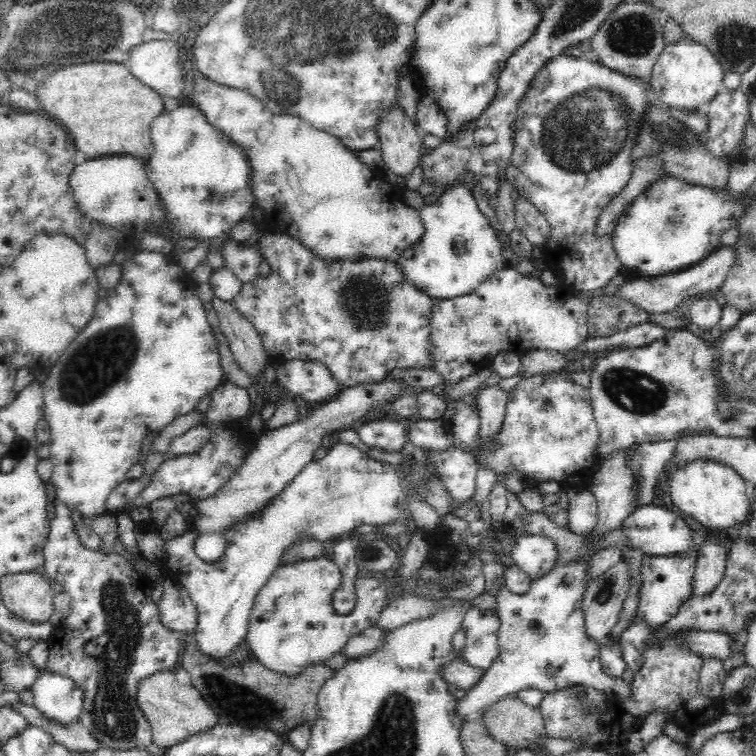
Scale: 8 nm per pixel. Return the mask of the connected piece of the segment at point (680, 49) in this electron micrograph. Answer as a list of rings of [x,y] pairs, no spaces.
[[[684,36],[672,41],[662,50],[653,66],[650,82],[656,98],[668,104],[671,111],[694,112],[723,90],[725,70],[705,45],[698,44],[692,37]]]

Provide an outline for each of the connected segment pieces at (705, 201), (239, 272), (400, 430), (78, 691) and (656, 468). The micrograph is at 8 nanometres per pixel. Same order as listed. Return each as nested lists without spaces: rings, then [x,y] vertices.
[[[666,175],[634,197],[627,211],[621,214],[616,228],[610,234],[613,239],[613,248],[622,264],[630,272],[638,272],[638,276],[656,277],[684,271],[720,248],[721,232],[736,228],[738,218],[743,216],[743,209],[750,204],[750,201],[742,201],[742,193],[730,201],[726,197],[726,186],[711,190],[710,187],[700,187],[672,175]]]
[[[227,241],[222,246],[218,246],[218,250],[224,260],[224,266],[242,283],[259,279],[258,266],[263,261],[263,256],[257,246],[246,247]]]
[[[398,420],[370,421],[358,428],[358,436],[366,446],[381,448],[386,452],[401,452],[407,449],[408,431],[406,423]]]
[[[43,669],[31,685],[36,707],[50,722],[78,722],[83,707],[83,690],[68,676]]]
[[[677,440],[646,442],[637,446],[630,446],[635,458],[630,460],[630,465],[640,471],[642,477],[641,498],[636,508],[650,505],[655,497],[657,478],[677,451]]]

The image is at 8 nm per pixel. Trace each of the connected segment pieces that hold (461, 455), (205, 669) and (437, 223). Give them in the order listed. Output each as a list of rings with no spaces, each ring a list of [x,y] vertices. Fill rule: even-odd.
[[[454,446],[446,451],[438,451],[434,462],[438,464],[438,479],[444,483],[456,506],[460,507],[460,504],[473,497],[476,472],[479,470],[478,460],[473,454]]]
[[[186,636],[182,638],[179,650],[181,665],[188,672],[193,686],[196,687],[202,699],[217,713],[217,724],[242,724],[249,728],[270,728],[274,732],[286,737],[288,732],[296,726],[314,724],[315,713],[318,712],[318,690],[326,680],[330,680],[334,669],[320,664],[308,665],[296,678],[290,674],[278,672],[276,669],[266,668],[256,658],[252,664],[246,662],[242,666],[220,666],[199,651],[196,638]]]
[[[455,185],[440,200],[419,212],[424,234],[399,254],[398,272],[406,282],[435,300],[448,300],[472,292],[484,279],[506,268],[502,247],[488,218],[478,209],[473,193]]]

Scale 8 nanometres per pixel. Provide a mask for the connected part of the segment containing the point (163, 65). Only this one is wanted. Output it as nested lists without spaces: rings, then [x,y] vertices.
[[[172,38],[140,43],[132,49],[128,68],[142,84],[154,88],[162,98],[177,98],[183,94],[184,72],[180,65],[180,50]]]

